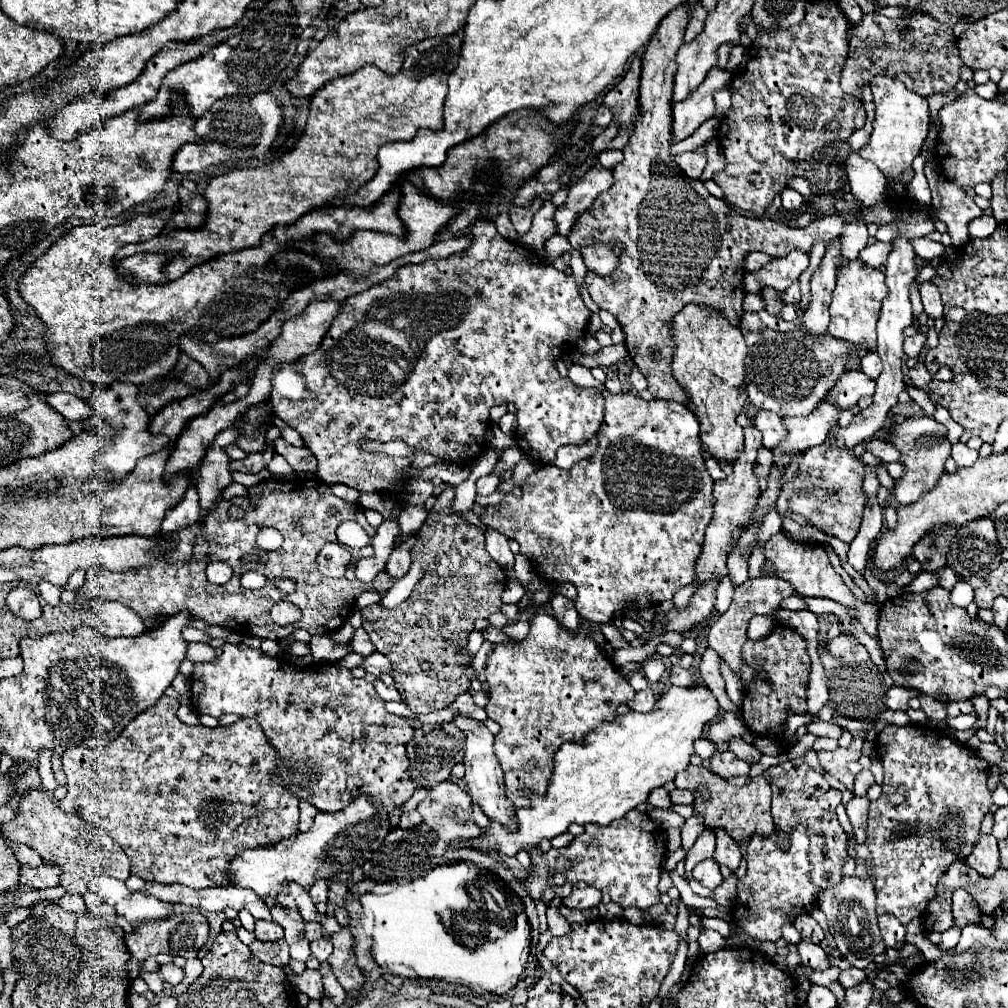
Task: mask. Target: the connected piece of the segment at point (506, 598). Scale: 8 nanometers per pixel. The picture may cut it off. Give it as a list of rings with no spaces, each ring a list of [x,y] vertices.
[[[509,581],[506,584],[504,594],[502,594],[502,602],[504,602],[504,604],[516,604],[522,596],[524,596],[524,588],[514,581]]]

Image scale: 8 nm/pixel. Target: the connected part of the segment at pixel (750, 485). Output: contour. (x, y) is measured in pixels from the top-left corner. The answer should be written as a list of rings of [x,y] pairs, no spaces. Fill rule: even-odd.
[[[744,412],[738,416],[738,424],[744,428],[746,444],[744,444],[744,450],[742,450],[740,458],[734,460],[734,464],[732,464],[734,474],[726,476],[724,480],[714,482],[714,500],[716,500],[714,516],[712,516],[710,526],[706,528],[702,554],[696,560],[696,582],[694,582],[696,588],[704,586],[710,580],[720,580],[720,578],[728,576],[726,560],[728,560],[728,554],[734,548],[734,536],[732,534],[744,530],[750,524],[750,516],[756,512],[756,500],[760,496],[760,490],[758,490],[758,478],[752,472],[752,466],[756,462],[756,450],[762,446],[762,436],[758,434],[752,420]]]

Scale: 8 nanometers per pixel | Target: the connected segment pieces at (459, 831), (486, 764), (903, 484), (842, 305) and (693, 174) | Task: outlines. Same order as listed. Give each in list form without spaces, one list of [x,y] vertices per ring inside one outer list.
[[[452,782],[434,786],[428,796],[418,804],[424,822],[438,832],[442,840],[476,838],[480,828],[472,820],[470,796]]]
[[[456,714],[454,716],[454,724],[464,732],[466,736],[466,748],[464,748],[464,766],[466,766],[466,784],[468,784],[468,792],[472,796],[474,802],[480,804],[480,808],[484,810],[484,814],[492,820],[498,820],[500,824],[506,824],[508,828],[514,828],[516,824],[516,814],[512,808],[512,802],[506,798],[504,792],[504,776],[502,776],[502,768],[498,764],[498,758],[494,754],[494,736],[490,734],[490,730],[476,718],[472,716],[464,716],[464,714]]]
[[[912,416],[906,418],[904,424],[894,424],[888,428],[888,438],[892,444],[898,446],[902,452],[902,464],[906,466],[906,474],[902,480],[896,482],[892,494],[900,504],[912,504],[916,502],[922,494],[926,494],[934,484],[938,482],[938,476],[944,472],[944,464],[950,458],[952,444],[946,436],[946,426],[936,422],[932,416]]]
[[[858,260],[844,262],[838,268],[838,286],[832,294],[830,302],[830,326],[828,332],[836,338],[844,338],[856,346],[876,348],[876,322],[882,300],[886,298],[888,288],[884,282],[884,274],[876,268],[870,268]]]
[[[682,152],[676,156],[676,164],[678,168],[682,168],[682,172],[688,178],[700,178],[704,166],[708,164],[706,154],[698,154],[698,152]]]

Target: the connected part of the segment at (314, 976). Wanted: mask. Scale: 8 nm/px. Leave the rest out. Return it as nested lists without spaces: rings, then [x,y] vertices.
[[[306,968],[302,974],[294,974],[292,984],[296,986],[296,990],[304,992],[310,1000],[320,1000],[324,996],[324,988],[322,988],[322,976],[318,970],[310,970]]]

